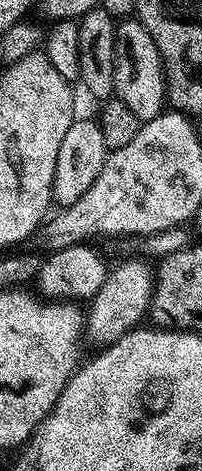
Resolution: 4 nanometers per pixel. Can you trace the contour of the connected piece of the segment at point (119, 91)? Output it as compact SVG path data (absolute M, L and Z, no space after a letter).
M121 19L116 22L114 55L115 83L113 91L116 100L127 103L139 120L144 123L155 119L167 105L165 95L165 69L161 65L159 47L155 47L155 39L142 27L136 19Z

